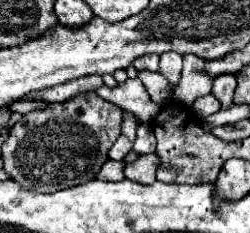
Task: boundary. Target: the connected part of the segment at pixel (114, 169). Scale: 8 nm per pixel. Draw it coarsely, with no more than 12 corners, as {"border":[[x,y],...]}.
{"border":[[106,160],[96,178],[118,182],[124,162]]}

